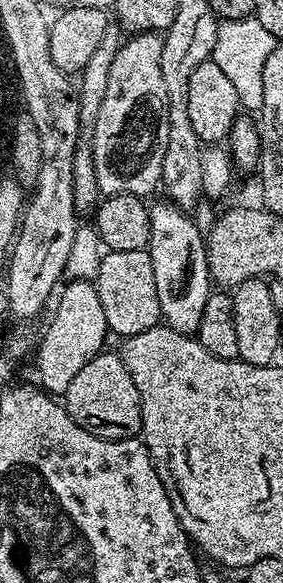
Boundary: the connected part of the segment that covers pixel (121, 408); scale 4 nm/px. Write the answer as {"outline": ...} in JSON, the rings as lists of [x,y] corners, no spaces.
{"outline":[[[109,349],[102,350],[67,385],[63,396],[65,412],[87,433],[104,439],[136,439],[141,433],[141,402],[139,389],[127,373],[127,365],[120,354],[112,355]]]}

